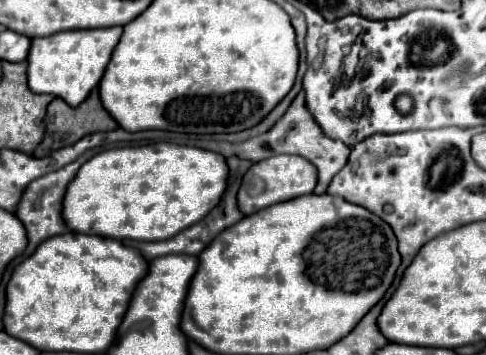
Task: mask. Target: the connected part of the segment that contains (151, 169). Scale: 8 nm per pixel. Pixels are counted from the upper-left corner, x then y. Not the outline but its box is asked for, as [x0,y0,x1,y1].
[63,142,227,242]

